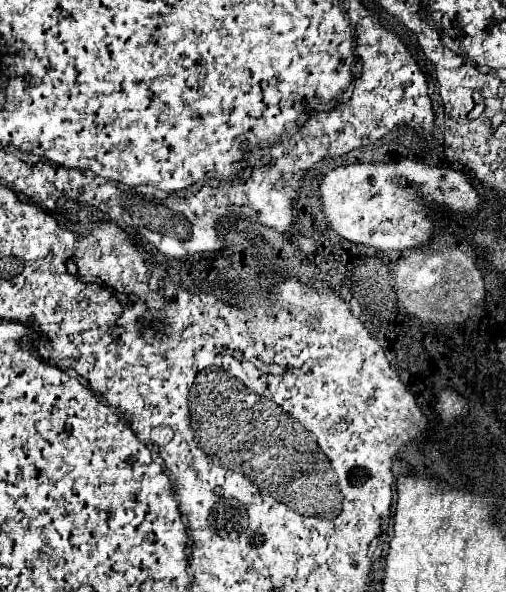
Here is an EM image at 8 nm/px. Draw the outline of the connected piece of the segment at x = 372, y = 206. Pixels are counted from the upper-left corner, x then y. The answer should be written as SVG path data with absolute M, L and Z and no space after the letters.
M401 159L399 163L353 163L335 167L321 177L319 199L323 201L323 217L331 231L349 243L369 245L377 251L425 245L433 231L433 223L427 217L427 207L433 203L447 205L457 213L471 213L479 209L481 203L469 177L461 171L431 167L411 159Z

